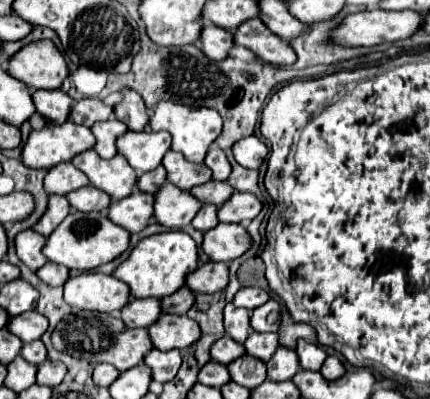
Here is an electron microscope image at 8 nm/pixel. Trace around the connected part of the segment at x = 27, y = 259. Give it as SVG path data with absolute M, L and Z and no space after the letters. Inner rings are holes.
M26 230L16 236L18 258L34 272L40 270L40 266L48 264L48 258L42 254L44 242L46 242L46 238L42 234L36 234L34 230Z

